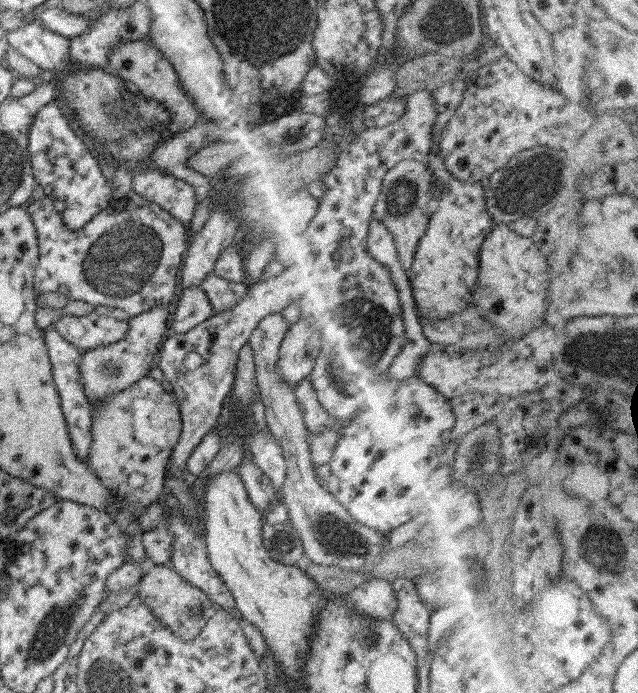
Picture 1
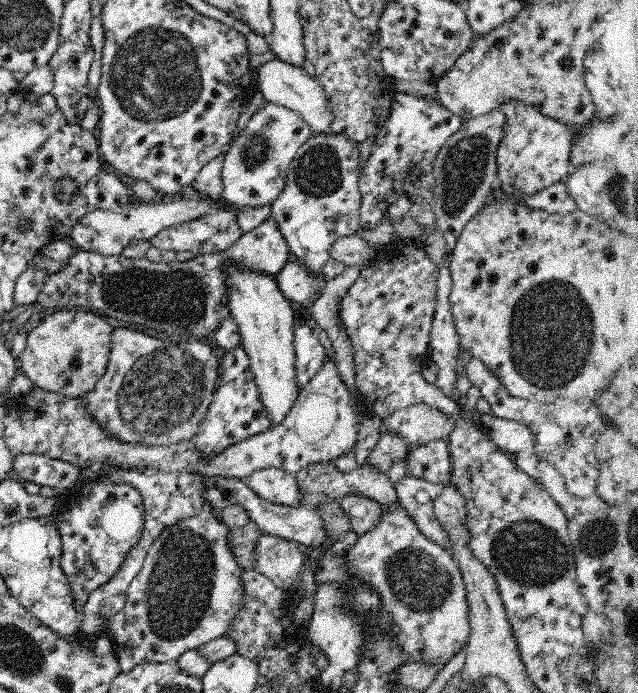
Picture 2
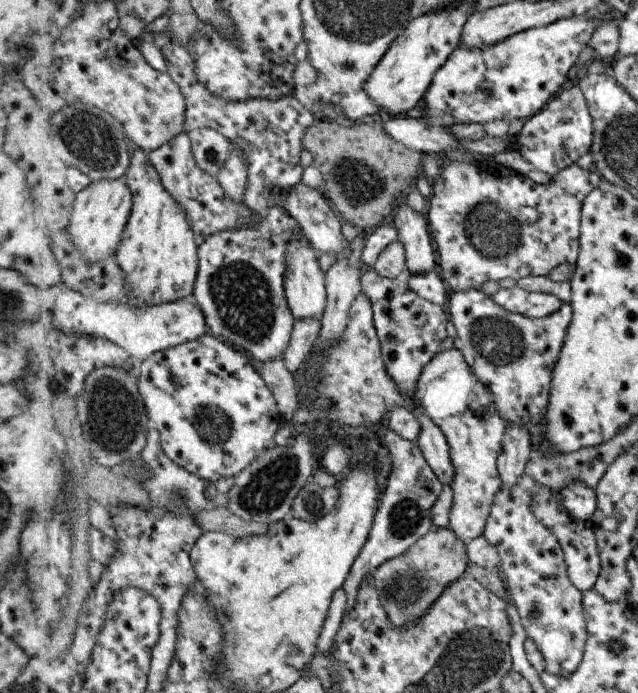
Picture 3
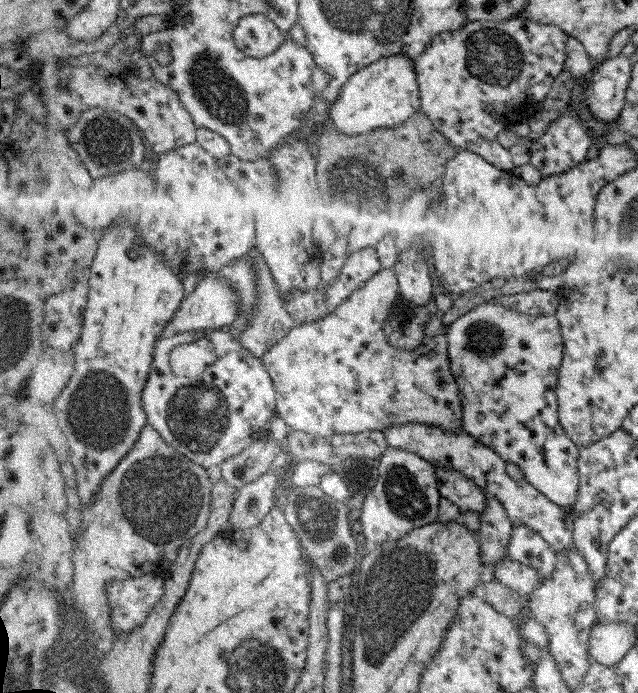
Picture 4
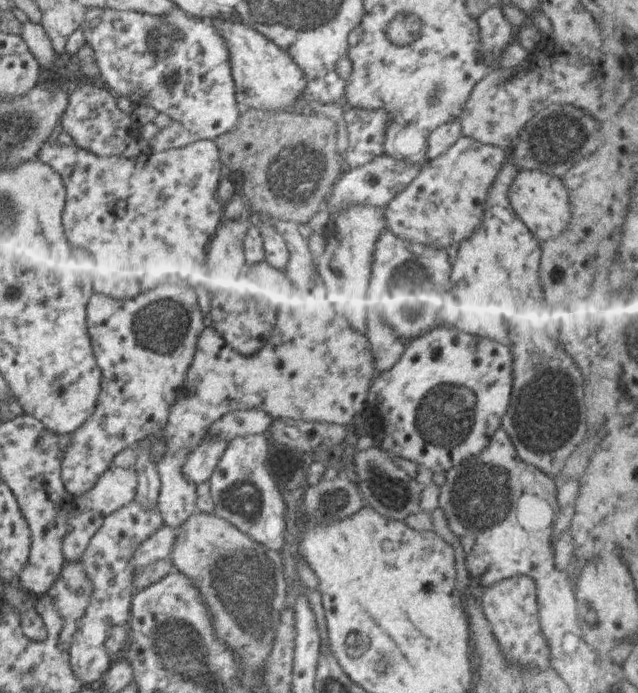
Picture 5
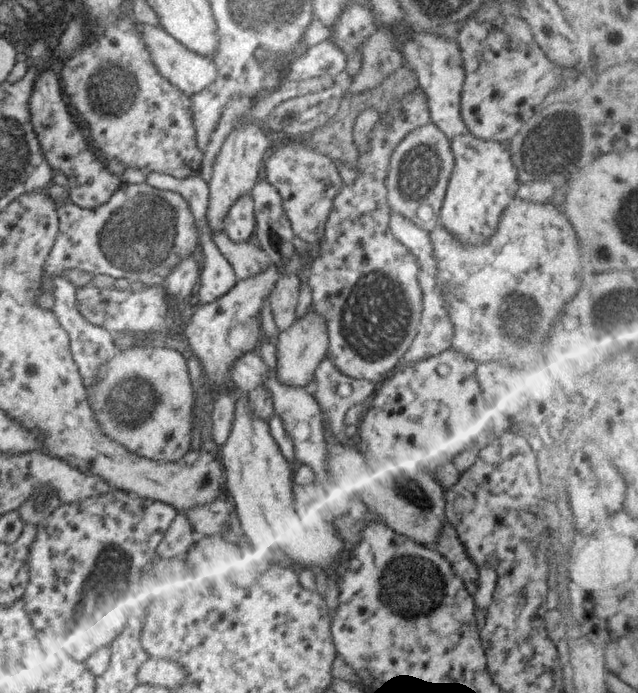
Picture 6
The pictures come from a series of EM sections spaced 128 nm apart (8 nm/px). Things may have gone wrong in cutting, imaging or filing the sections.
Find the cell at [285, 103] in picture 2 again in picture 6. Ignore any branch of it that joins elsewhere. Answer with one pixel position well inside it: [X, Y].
[188, 73]

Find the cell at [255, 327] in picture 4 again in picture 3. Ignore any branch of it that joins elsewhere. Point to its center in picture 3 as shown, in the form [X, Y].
[281, 381]

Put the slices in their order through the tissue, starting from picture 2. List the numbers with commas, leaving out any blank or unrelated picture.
2, 6, 1, 3, 5, 4

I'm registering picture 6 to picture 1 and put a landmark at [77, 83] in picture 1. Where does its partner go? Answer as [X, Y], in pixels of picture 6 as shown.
[80, 60]

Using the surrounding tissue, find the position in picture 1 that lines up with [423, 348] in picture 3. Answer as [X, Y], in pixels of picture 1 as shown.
[184, 383]

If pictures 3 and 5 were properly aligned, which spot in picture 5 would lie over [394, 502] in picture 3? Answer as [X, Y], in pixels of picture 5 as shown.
[259, 492]

